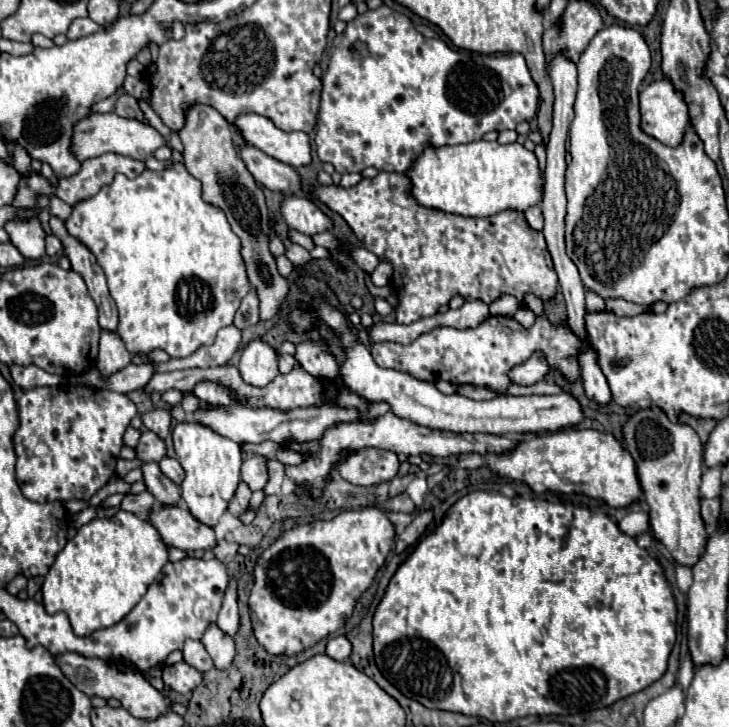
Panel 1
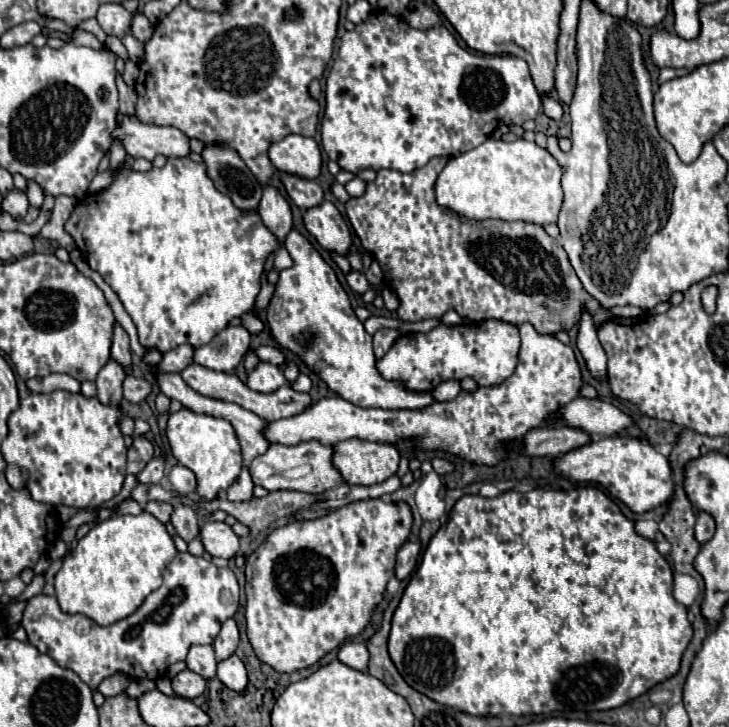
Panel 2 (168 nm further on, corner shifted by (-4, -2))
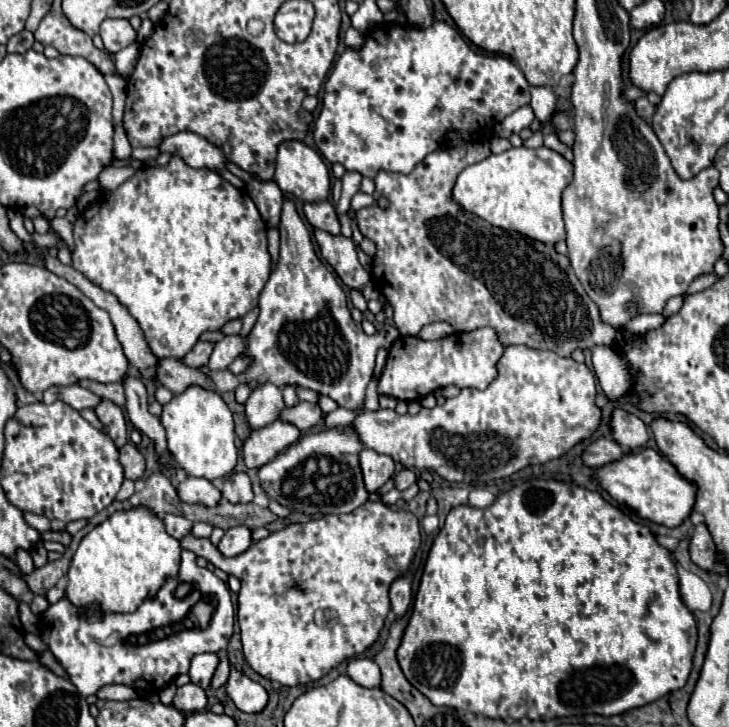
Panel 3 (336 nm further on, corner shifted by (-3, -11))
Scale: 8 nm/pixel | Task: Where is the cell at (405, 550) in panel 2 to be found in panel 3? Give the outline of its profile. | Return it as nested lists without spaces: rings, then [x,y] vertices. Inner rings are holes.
[[[401,574],[393,584],[391,584],[391,610],[397,616],[403,616],[411,604],[411,580],[407,574]]]

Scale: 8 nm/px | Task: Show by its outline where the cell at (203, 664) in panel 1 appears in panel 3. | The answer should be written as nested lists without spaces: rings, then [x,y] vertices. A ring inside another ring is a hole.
[[[197,654],[193,660],[191,660],[191,670],[189,670],[189,676],[191,676],[191,682],[201,686],[201,688],[209,688],[211,684],[211,678],[213,678],[213,672],[217,668],[217,654]]]

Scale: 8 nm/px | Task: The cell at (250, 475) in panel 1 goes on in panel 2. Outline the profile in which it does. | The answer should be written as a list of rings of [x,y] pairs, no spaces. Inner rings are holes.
[[[316,439],[298,443],[298,445],[274,443],[264,455],[258,455],[250,463],[250,475],[256,485],[262,485],[268,491],[302,491],[312,495],[326,493],[346,483],[340,471],[332,467],[332,445],[316,443]]]

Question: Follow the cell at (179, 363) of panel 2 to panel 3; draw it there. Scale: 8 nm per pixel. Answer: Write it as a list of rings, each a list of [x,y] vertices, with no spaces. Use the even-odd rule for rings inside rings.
[[[197,342],[195,348],[183,358],[183,364],[189,366],[189,368],[201,368],[201,366],[207,364],[211,350],[213,350],[213,344],[209,344],[209,342]]]

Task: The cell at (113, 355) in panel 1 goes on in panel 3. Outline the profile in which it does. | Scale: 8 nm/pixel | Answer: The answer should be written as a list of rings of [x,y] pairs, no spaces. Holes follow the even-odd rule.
[[[101,400],[99,406],[95,408],[99,420],[103,424],[107,424],[107,434],[115,440],[117,448],[123,448],[127,444],[127,438],[125,438],[125,416],[123,416],[123,410],[113,404],[111,400]]]

